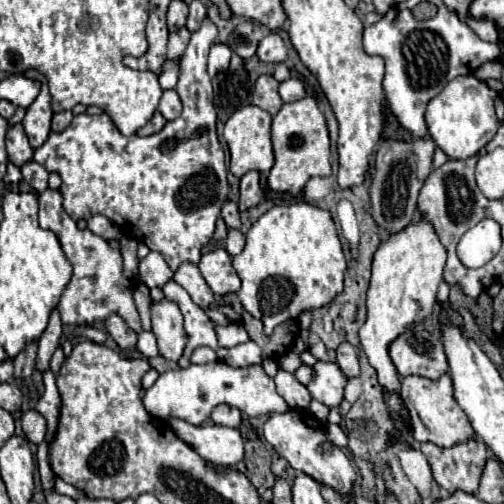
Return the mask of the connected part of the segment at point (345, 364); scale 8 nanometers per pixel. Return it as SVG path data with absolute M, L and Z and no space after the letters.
M349 342L339 344L337 352L337 364L343 370L345 376L359 376L359 360L357 360L357 348L351 346Z

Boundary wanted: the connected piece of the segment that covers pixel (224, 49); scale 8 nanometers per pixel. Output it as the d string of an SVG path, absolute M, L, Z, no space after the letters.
M211 44L209 50L209 76L215 76L217 72L225 72L229 68L231 60L231 48L227 44Z

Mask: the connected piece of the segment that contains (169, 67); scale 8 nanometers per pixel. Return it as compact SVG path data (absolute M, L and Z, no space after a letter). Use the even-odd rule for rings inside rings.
M165 60L161 74L159 74L159 84L163 90L175 88L177 86L177 78L179 78L179 60Z

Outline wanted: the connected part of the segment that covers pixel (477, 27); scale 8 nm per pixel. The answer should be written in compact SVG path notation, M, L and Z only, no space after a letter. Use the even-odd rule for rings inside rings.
M469 18L469 28L481 38L481 40L487 40L487 42L497 42L499 34L497 34L497 26L493 20L479 20L479 18Z

